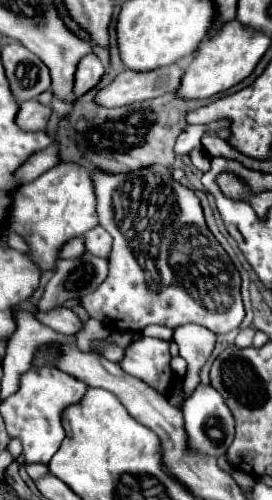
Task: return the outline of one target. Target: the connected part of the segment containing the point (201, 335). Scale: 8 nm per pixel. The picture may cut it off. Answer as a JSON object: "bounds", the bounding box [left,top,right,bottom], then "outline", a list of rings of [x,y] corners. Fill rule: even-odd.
{"bounds":[172,324,216,398],"outline":[[[184,324],[184,326],[174,328],[172,340],[178,344],[180,356],[188,362],[188,372],[184,376],[184,382],[182,382],[182,392],[188,398],[192,394],[192,390],[196,390],[196,386],[200,382],[198,372],[200,372],[202,364],[208,360],[208,356],[214,350],[216,334],[212,334],[204,326]]]}

